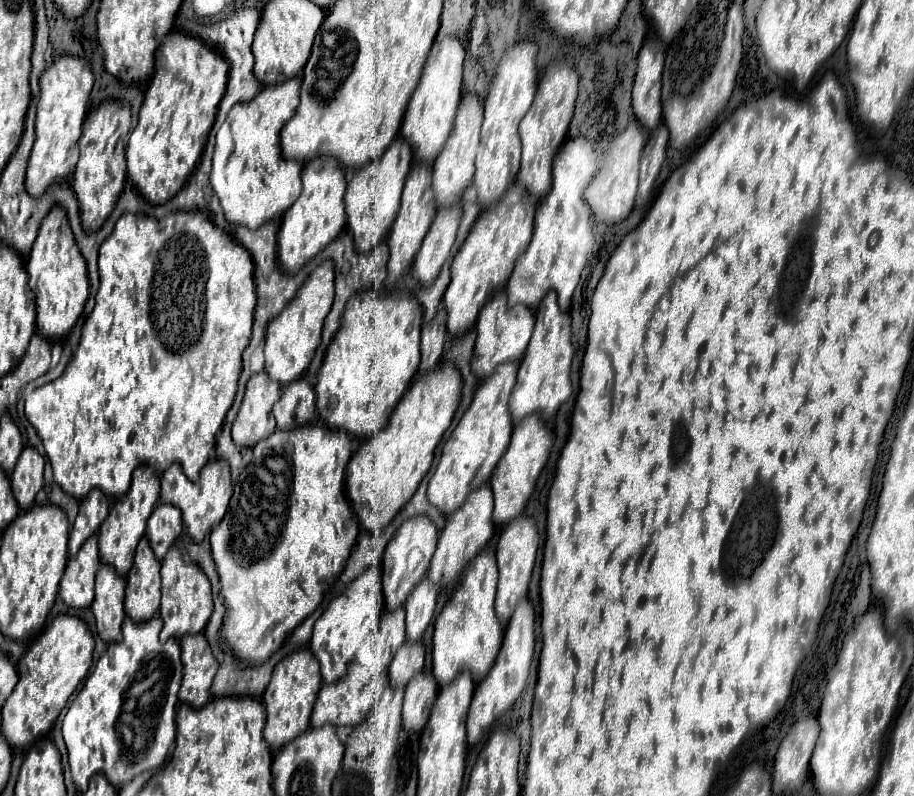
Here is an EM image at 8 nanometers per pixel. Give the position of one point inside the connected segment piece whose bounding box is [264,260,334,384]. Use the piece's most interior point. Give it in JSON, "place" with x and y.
{"place":[291,338]}

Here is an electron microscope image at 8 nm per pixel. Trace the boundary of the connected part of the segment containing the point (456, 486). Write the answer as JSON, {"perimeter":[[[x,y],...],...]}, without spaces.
{"perimeter":[[[508,362],[500,364],[500,368],[496,368],[492,376],[484,378],[474,394],[470,408],[460,418],[458,426],[452,430],[448,442],[444,444],[438,468],[428,484],[430,504],[434,504],[444,514],[452,514],[456,508],[460,508],[460,504],[464,504],[468,492],[472,492],[480,484],[486,484],[490,480],[492,468],[504,454],[504,448],[508,446],[514,428],[508,410],[508,398],[516,382],[516,372],[516,362]]]}

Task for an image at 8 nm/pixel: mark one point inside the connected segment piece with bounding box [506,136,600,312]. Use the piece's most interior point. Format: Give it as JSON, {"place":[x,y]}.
{"place":[563,239]}

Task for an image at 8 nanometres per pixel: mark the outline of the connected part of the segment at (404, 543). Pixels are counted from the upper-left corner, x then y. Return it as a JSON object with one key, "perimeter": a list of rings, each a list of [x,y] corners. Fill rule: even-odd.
{"perimeter":[[[414,516],[396,530],[396,534],[386,546],[382,560],[382,586],[384,586],[386,610],[400,608],[408,598],[408,594],[412,592],[412,588],[424,578],[430,566],[430,558],[436,550],[436,542],[438,542],[438,530],[428,516]]]}

